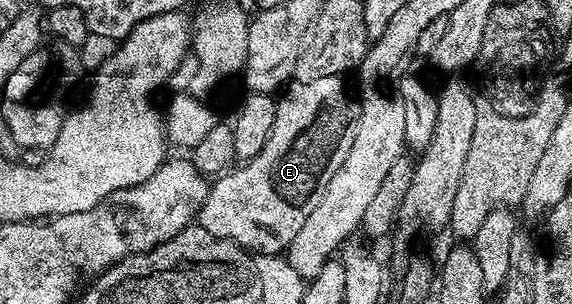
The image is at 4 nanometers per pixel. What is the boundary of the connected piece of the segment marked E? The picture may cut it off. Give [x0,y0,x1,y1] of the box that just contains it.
[196,76,360,254]

